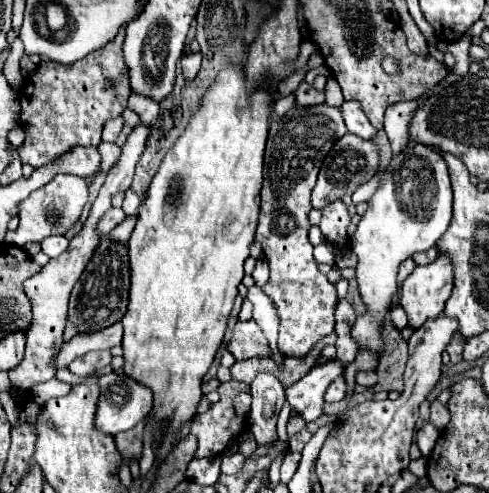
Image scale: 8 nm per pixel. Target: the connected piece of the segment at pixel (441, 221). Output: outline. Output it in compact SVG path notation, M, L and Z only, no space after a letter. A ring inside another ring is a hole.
M409 143L401 153L393 155L385 173L381 173L379 187L369 199L369 207L359 221L355 235L351 237L351 249L359 257L359 293L363 297L363 303L369 307L369 315L357 317L351 329L351 335L355 337L359 347L381 353L379 325L383 313L391 307L391 295L397 287L397 267L413 253L427 251L437 245L451 223L451 203L453 193L447 163L435 147Z

